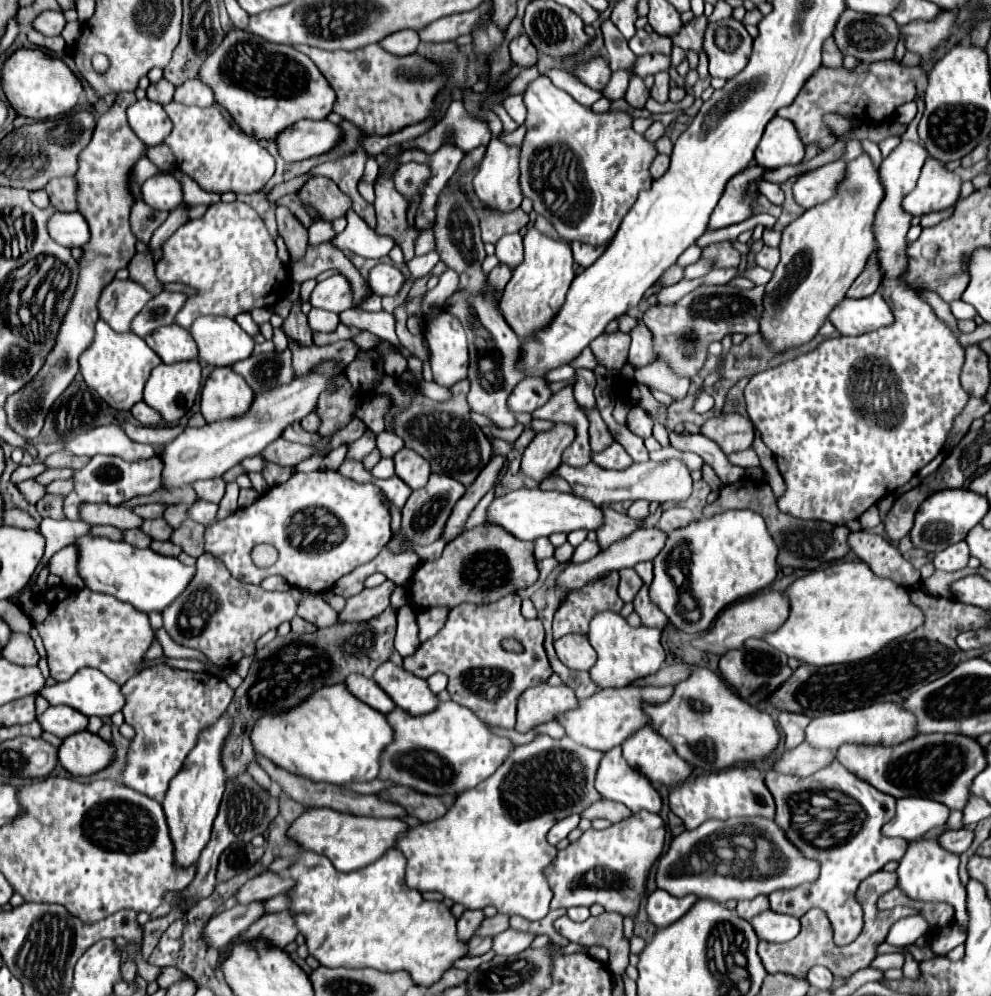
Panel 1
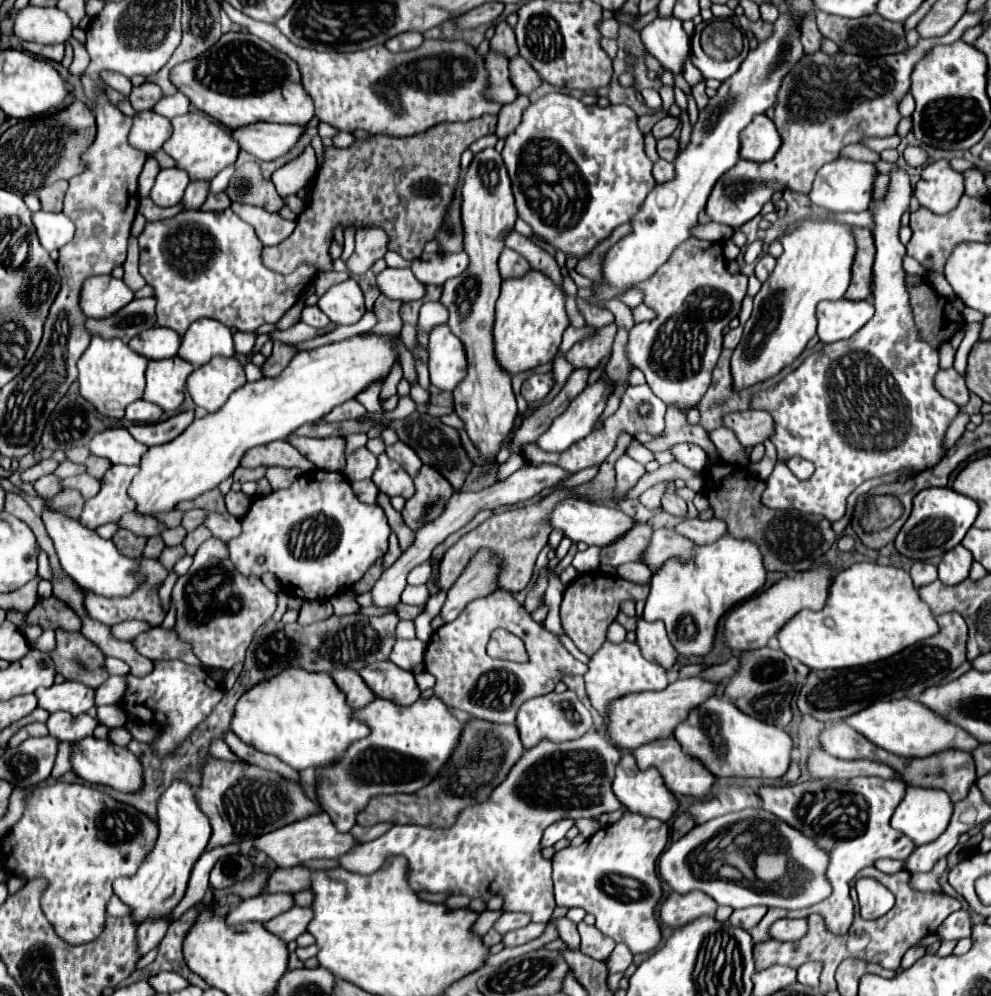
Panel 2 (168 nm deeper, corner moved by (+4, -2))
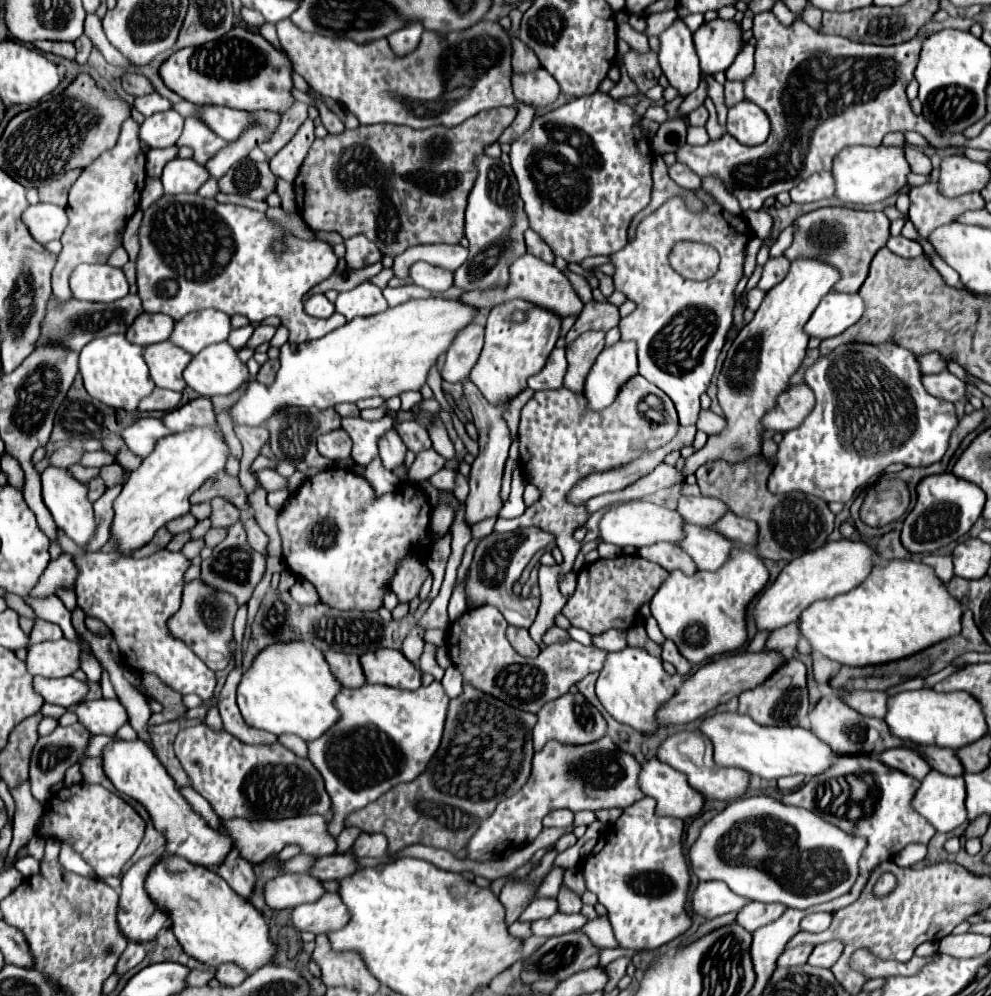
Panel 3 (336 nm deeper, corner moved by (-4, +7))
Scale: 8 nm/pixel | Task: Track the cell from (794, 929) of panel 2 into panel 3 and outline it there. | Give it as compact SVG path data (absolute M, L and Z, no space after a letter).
M826 912L808 914L806 918L802 918L800 926L806 932L822 932L822 930L826 930L830 926L830 918L832 918L832 914L826 914Z

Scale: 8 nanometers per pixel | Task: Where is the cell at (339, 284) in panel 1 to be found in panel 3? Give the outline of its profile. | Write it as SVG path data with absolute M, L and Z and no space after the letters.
M370 282L340 292L334 304L336 304L336 312L344 314L346 320L352 320L356 316L372 316L388 308L382 290Z

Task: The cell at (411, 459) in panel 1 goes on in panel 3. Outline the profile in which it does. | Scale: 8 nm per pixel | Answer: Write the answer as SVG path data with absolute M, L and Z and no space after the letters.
M412 420L412 422L402 422L402 424L396 428L396 432L398 432L398 436L402 438L402 442L406 444L406 448L412 450L414 454L424 452L424 450L428 450L428 448L432 446L430 436L428 436L428 430L426 430L426 426L420 424L420 422L414 422L414 420Z

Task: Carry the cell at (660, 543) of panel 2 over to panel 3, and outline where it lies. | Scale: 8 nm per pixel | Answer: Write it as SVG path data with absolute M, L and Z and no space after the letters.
M686 524L682 528L682 542L678 546L688 552L694 564L700 570L718 570L722 562L726 562L726 554L730 554L730 546L734 542L718 536L712 528L702 528L694 524Z

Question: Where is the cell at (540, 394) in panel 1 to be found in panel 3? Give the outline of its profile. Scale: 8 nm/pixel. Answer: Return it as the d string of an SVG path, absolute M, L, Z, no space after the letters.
M554 348L550 358L548 358L548 364L528 380L528 386L532 390L556 390L556 388L562 388L566 368L568 368L566 350Z

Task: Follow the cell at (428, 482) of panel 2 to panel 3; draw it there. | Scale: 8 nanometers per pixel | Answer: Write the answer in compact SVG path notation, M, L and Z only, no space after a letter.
M430 448L430 450L416 456L408 476L412 482L422 482L422 480L428 480L430 474L436 474L438 470L442 470L444 466L446 466L446 458Z

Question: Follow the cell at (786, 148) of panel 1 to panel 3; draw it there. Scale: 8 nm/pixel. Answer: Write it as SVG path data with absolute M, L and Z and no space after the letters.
M744 100L728 110L726 128L728 134L732 134L740 144L758 146L770 136L770 118L766 112L760 110L760 106Z

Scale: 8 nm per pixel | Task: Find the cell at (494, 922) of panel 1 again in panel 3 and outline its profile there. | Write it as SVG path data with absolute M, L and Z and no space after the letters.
M538 898L538 900L532 900L524 912L520 914L520 922L534 922L534 920L540 920L540 918L550 918L554 912L556 912L556 898Z

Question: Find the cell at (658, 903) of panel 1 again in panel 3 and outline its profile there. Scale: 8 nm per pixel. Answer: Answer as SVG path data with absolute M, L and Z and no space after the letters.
M700 882L692 894L692 910L706 920L740 910L744 904L748 900L734 894L724 882Z

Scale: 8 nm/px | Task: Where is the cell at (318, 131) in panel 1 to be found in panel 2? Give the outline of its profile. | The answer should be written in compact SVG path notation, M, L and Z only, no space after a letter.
M250 123L250 127L240 127L230 131L232 139L240 149L254 155L262 161L272 161L298 141L304 127L300 125L282 125L282 123Z

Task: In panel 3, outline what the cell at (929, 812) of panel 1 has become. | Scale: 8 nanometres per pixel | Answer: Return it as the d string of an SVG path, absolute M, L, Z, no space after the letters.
M930 770L912 798L912 808L924 816L936 832L952 832L966 822L966 788L962 778Z

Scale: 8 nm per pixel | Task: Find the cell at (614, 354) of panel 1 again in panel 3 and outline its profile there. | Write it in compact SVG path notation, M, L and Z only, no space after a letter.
M592 300L592 302L588 302L588 304L582 308L576 324L574 324L572 330L566 334L566 344L570 346L570 344L578 338L578 334L584 334L584 332L588 332L588 330L608 332L610 328L616 328L618 322L620 322L618 306L614 306L614 304L610 304L610 302L600 304L600 302Z

